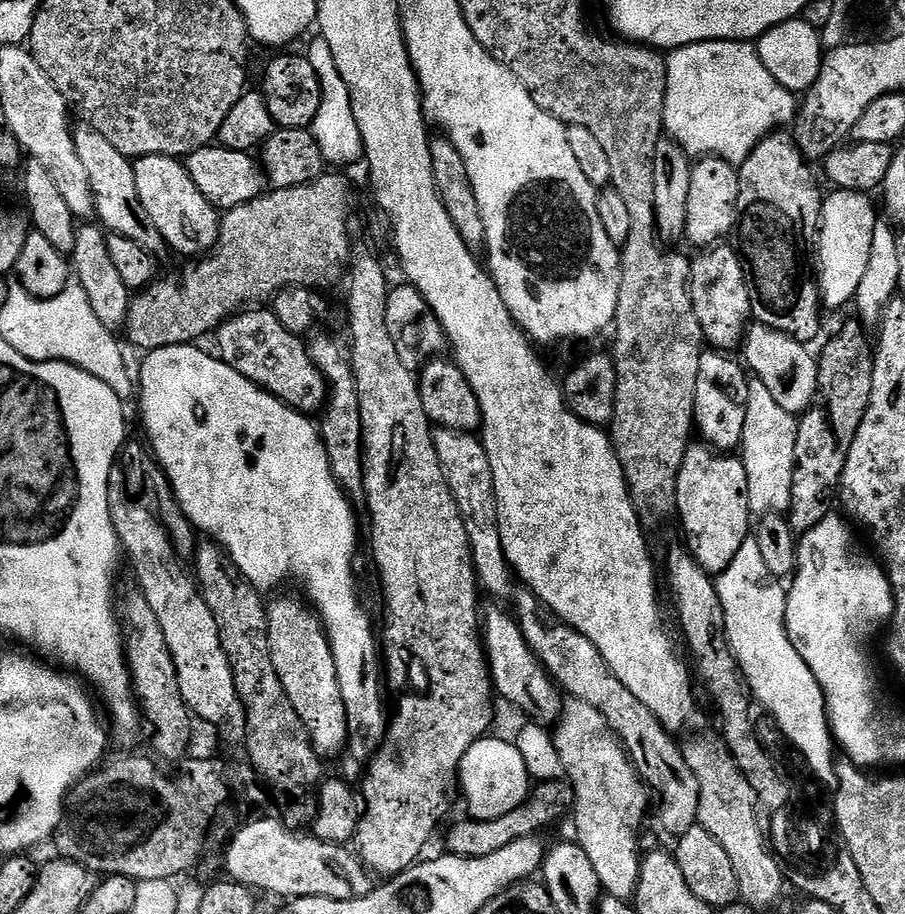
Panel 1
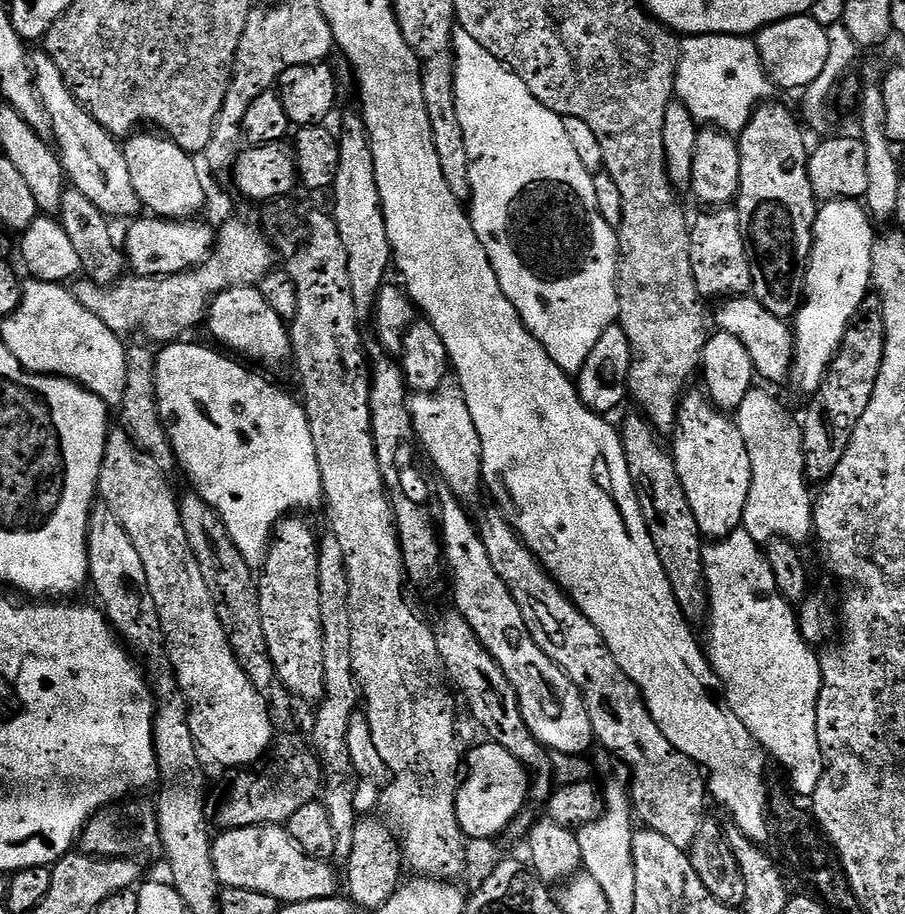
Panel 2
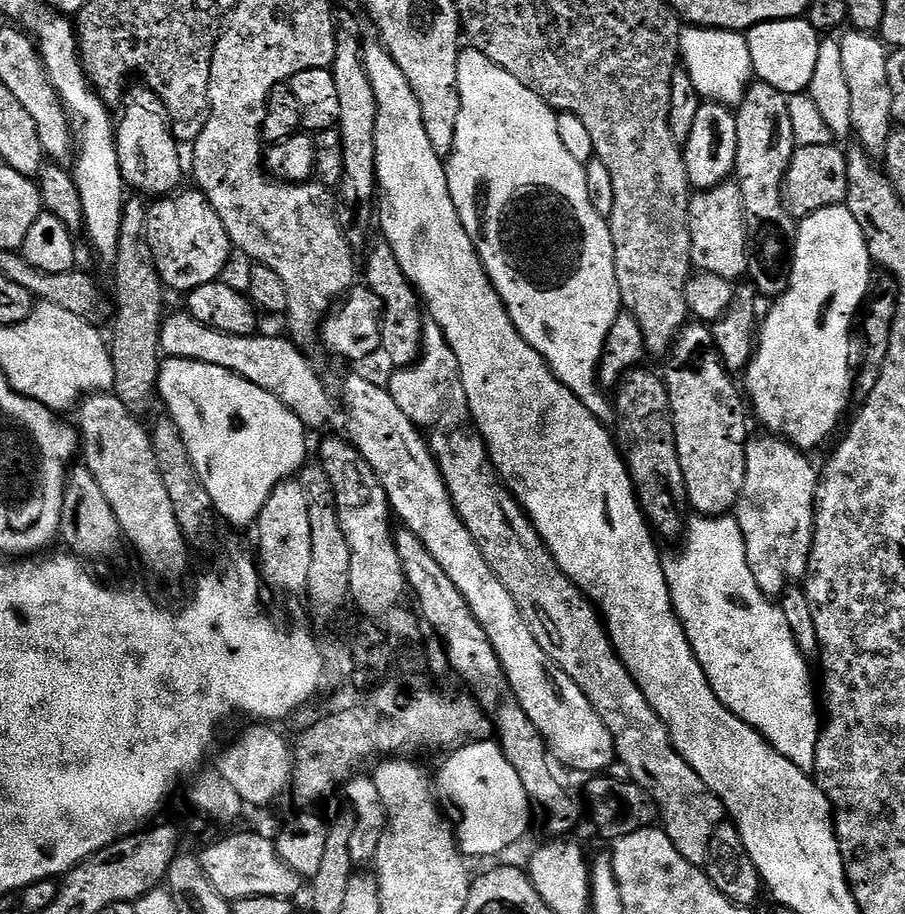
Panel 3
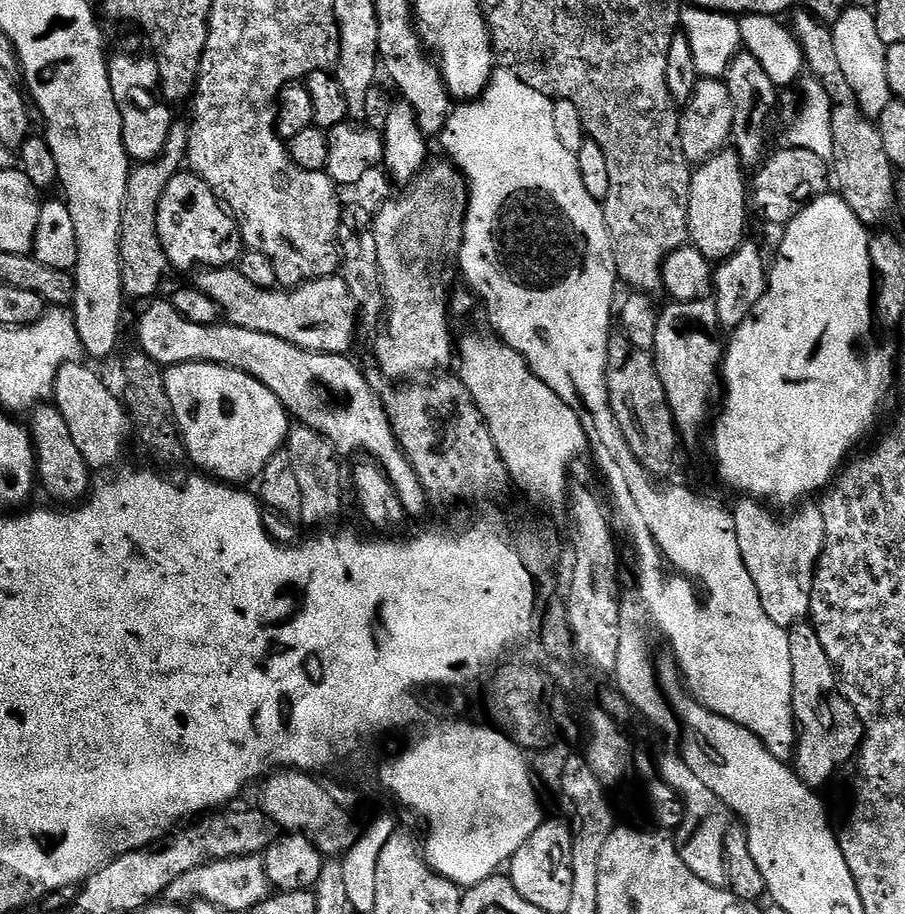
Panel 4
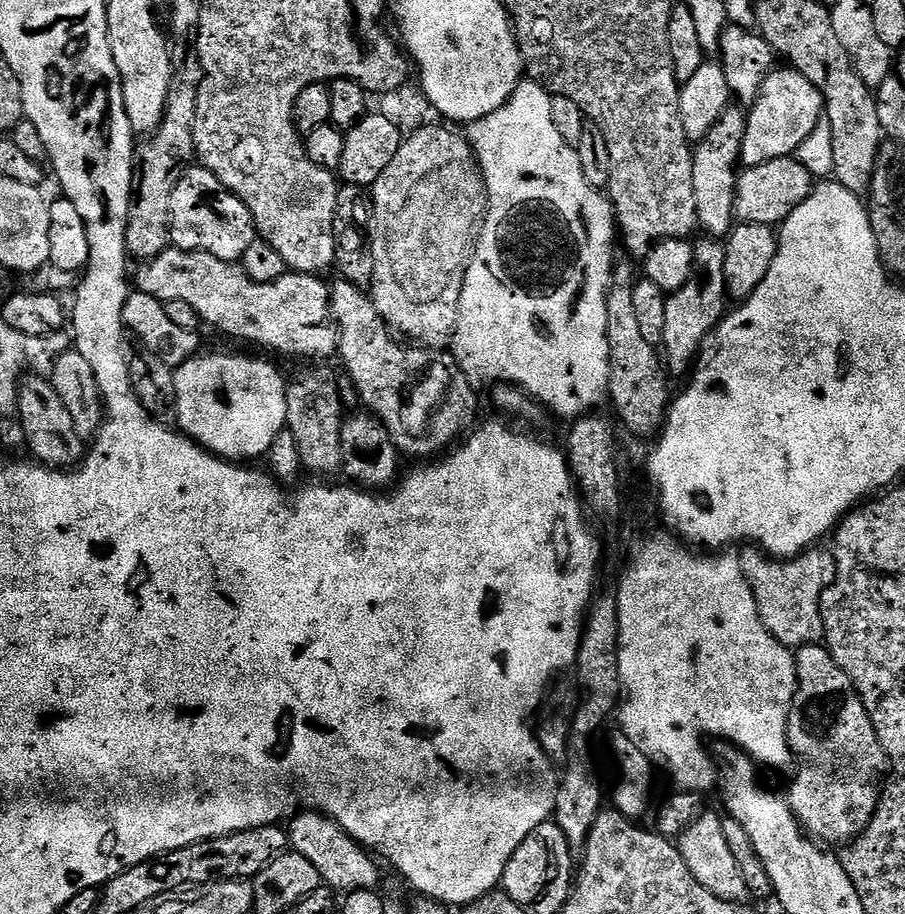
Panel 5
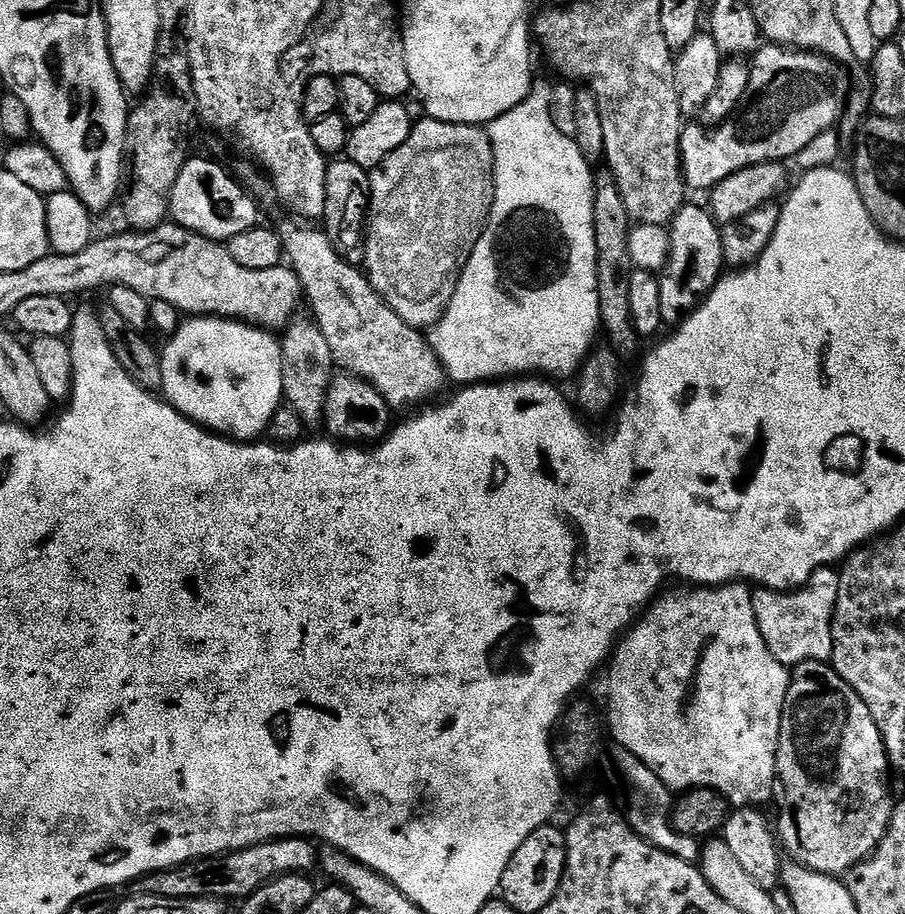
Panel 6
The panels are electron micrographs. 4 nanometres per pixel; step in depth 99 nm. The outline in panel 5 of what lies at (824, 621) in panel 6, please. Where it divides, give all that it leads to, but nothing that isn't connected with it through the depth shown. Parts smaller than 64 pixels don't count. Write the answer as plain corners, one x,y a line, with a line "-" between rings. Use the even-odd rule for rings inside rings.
744,546
738,552
745,578
758,602
762,626
778,642
797,650
804,644
815,644
823,637
824,627
820,617
820,599
836,573
836,560
831,551
813,546
798,556
773,558
759,547

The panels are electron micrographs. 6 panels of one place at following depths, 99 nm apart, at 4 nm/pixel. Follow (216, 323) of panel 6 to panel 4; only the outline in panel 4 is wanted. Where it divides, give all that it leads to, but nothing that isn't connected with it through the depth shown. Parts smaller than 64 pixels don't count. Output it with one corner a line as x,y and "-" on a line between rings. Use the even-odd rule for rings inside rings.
174,364
165,371
164,377
184,438
187,459
193,460
201,473
225,484
244,486
251,476
259,477
274,454
285,447
290,433
288,411
271,390
250,374
220,364

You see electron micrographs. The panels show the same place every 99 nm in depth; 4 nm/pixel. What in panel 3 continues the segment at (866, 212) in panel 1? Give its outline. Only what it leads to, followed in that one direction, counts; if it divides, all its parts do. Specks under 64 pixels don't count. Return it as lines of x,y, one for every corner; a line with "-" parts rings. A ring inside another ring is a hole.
846,206
823,208
799,221
788,288
775,297
773,304
776,305
769,310
765,320
763,317
752,361
746,369
746,392
750,397
751,411
755,419
757,416
768,427
765,429
771,435
779,436
801,450
809,450
826,443
839,426
848,408
848,399
854,396
852,319
855,316
857,319
861,311
873,271
862,226
854,222
854,214
850,214

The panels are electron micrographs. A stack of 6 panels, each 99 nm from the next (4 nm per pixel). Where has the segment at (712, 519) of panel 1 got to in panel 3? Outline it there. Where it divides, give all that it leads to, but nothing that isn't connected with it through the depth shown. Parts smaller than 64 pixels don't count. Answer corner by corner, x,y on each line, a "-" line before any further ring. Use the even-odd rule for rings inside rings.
707,323
685,324
676,335
667,360
668,369
662,372
662,379
668,387
678,462
682,462
682,478
686,478
687,503
693,513
701,516
729,515
742,494
746,478
744,449
750,439
750,408
745,393
741,385
739,388
732,381
733,373
724,365

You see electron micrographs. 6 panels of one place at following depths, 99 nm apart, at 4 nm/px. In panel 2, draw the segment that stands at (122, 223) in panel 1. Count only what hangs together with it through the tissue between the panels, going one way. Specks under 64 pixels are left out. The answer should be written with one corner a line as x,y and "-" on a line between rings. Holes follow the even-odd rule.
33,51
30,56
30,67
36,81
36,93
44,107
47,127
52,127
52,136
56,139
54,151
64,168
67,183
86,194
86,198
90,198
90,202
104,216
139,217
142,205
138,194
134,194
134,186
130,182
130,169
126,167
124,149
118,143
117,137
111,136
105,128
98,126
91,114
76,101
74,94
70,94
66,82
48,59
47,52

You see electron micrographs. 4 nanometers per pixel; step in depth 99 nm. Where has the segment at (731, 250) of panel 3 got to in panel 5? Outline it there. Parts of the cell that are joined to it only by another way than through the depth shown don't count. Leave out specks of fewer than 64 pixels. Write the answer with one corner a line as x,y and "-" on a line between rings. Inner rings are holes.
730,106
718,118
718,122
710,126
710,134
706,134
706,138
702,138
695,145
692,154
696,222
701,229
705,228
708,231
705,233
712,238
727,237
734,227
737,168
740,164
740,150
742,138
746,134
747,121
743,107

